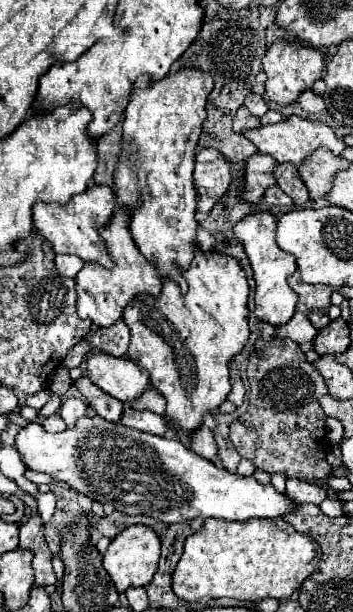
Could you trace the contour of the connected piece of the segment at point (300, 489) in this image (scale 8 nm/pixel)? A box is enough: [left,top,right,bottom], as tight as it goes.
[286,479,326,505]

